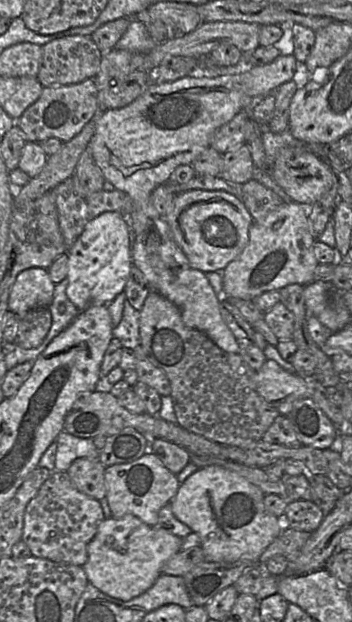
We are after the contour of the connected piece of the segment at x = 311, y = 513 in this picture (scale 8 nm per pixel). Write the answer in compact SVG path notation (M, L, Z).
M293 501L286 506L283 523L300 531L313 533L322 523L326 513L313 501Z

